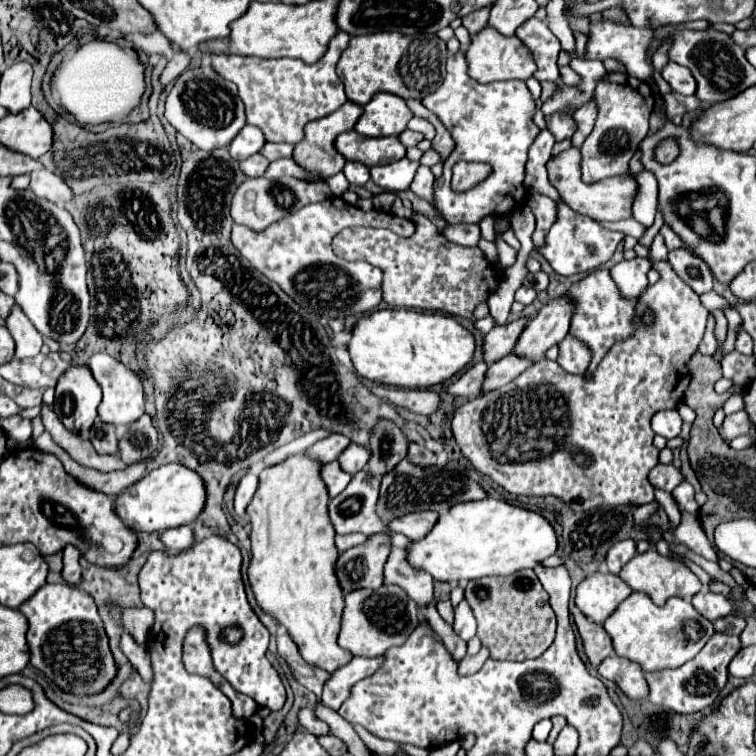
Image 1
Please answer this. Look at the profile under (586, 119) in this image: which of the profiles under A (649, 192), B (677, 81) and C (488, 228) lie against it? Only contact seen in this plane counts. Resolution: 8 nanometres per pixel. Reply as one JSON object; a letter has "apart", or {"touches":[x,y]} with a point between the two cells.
{"A":"apart","B":"apart","C":"apart"}

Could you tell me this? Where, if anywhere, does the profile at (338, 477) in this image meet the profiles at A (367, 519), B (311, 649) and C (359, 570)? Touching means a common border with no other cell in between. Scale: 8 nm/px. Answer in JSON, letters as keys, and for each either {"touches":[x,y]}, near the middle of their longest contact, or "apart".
{"A":{"touches":[342,490]},"B":{"touches":[323,482]},"C":"apart"}

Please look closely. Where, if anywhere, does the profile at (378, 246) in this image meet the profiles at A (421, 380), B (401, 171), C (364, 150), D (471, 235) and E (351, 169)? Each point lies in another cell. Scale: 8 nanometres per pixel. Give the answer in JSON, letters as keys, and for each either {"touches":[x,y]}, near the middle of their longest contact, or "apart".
{"A":{"touches":[424,310]},"B":"apart","C":"apart","D":{"touches":[457,243]},"E":"apart"}

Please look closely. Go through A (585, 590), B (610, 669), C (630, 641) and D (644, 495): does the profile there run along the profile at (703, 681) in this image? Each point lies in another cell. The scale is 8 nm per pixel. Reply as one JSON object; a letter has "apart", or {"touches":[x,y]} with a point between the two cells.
{"A":"apart","B":{"touches":[647,684]},"C":{"touches":[685,662]},"D":"apart"}

